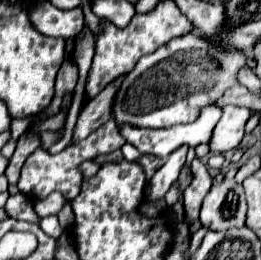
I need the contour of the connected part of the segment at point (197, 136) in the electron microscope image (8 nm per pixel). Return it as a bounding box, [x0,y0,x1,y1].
[121,106,221,158]

